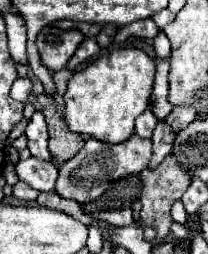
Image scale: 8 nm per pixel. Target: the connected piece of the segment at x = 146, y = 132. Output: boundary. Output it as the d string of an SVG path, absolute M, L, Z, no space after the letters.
M146 110L138 120L136 120L136 134L142 138L152 138L152 132L160 120L152 114L152 110Z

